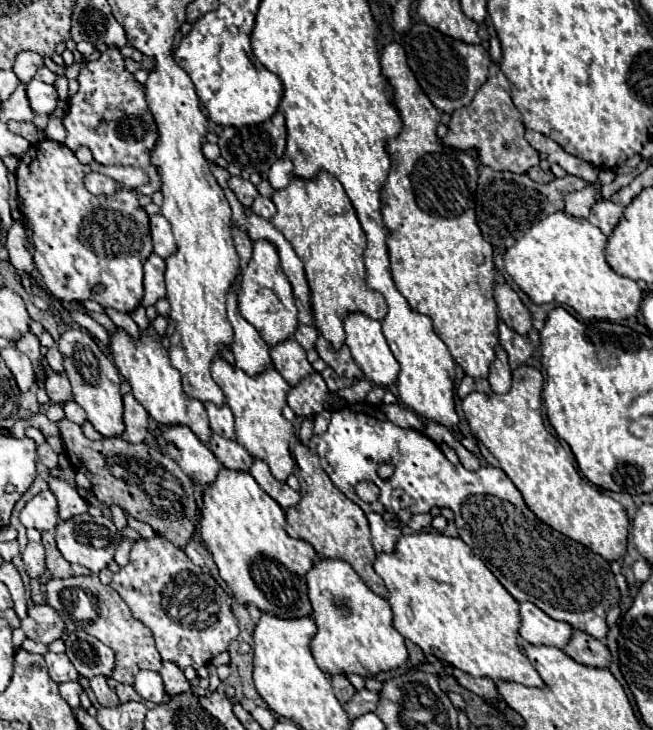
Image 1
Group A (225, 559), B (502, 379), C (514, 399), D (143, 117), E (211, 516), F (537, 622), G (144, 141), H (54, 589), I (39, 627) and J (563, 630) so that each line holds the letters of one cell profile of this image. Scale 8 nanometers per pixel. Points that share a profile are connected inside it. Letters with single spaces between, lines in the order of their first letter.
A E
B
C
D G
F J
H
I

